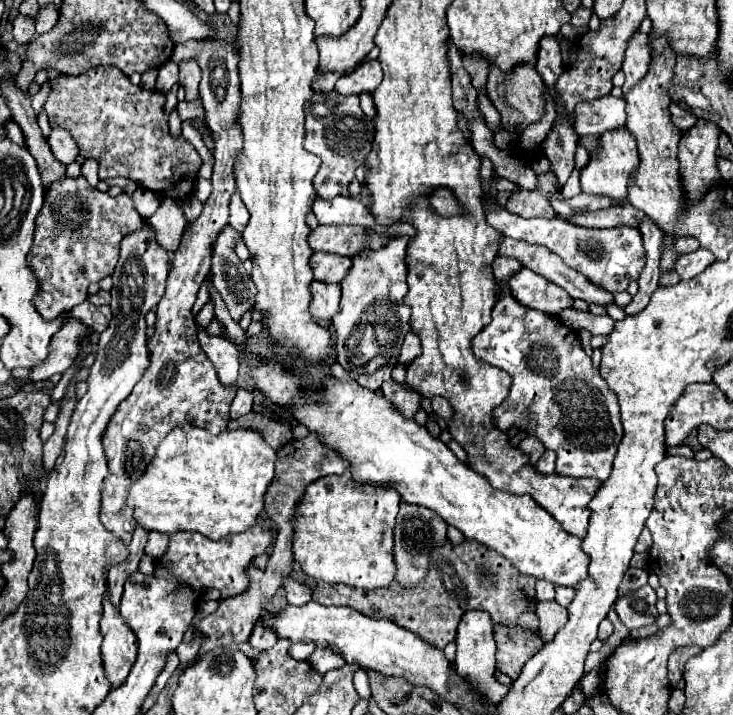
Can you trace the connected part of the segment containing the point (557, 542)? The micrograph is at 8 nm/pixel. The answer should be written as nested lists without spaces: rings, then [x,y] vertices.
[[[257,358],[251,362],[253,362],[253,378],[255,378],[257,386],[261,388],[261,392],[271,402],[289,404],[295,412],[297,422],[305,424],[311,432],[317,432],[321,442],[325,442],[327,446],[337,450],[345,460],[349,460],[351,474],[355,480],[397,488],[397,492],[401,494],[401,498],[405,502],[431,508],[447,524],[461,530],[467,540],[477,540],[477,542],[485,544],[487,548],[503,554],[513,564],[513,568],[517,568],[525,576],[533,576],[537,580],[547,580],[555,586],[571,586],[571,588],[577,586],[581,580],[589,578],[589,570],[587,570],[589,554],[583,552],[581,538],[571,536],[565,530],[561,530],[557,520],[553,520],[553,516],[549,516],[549,512],[545,512],[529,496],[515,496],[515,494],[493,488],[485,476],[481,476],[467,464],[459,462],[459,458],[449,450],[449,446],[443,444],[441,440],[433,438],[427,432],[427,428],[419,426],[415,420],[403,418],[395,410],[395,406],[389,400],[385,400],[379,392],[367,390],[353,380],[343,382],[343,380],[331,378],[327,382],[327,390],[325,390],[323,398],[317,398],[317,396],[305,398],[305,394],[301,394],[297,390],[299,380],[295,376],[283,372],[277,364],[263,364]]]

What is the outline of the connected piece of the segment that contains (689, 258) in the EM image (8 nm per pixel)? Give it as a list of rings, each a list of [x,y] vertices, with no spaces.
[[[699,248],[691,254],[679,256],[677,264],[675,264],[675,272],[679,274],[681,280],[689,280],[689,278],[701,274],[709,264],[713,264],[713,260],[715,260],[715,256],[709,250]]]

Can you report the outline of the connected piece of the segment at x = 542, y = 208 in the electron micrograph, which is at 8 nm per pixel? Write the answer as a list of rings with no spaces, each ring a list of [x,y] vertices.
[[[553,168],[537,174],[537,188],[535,190],[525,190],[525,188],[517,188],[517,192],[513,192],[505,204],[505,208],[517,216],[525,216],[525,218],[535,218],[535,216],[543,216],[543,218],[553,218],[557,216],[555,210],[551,208],[551,196],[559,192],[557,188],[557,180],[555,180],[555,172]]]

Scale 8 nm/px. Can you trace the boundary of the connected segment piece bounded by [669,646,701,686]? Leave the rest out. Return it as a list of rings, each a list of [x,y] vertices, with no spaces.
[[[681,646],[671,652],[671,656],[669,656],[669,682],[671,682],[671,686],[675,686],[683,678],[683,668],[685,668],[687,660],[697,656],[699,652],[701,652],[699,646]]]

